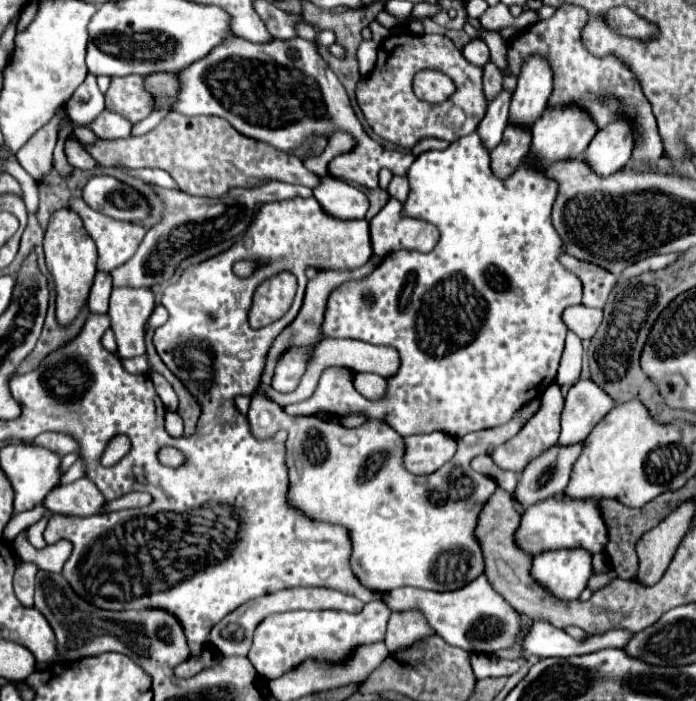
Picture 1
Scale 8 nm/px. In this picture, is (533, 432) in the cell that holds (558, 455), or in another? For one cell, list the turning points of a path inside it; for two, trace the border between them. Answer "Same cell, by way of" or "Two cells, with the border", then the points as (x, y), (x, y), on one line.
Two cells, with the border (518, 475), (537, 456), (557, 445)

